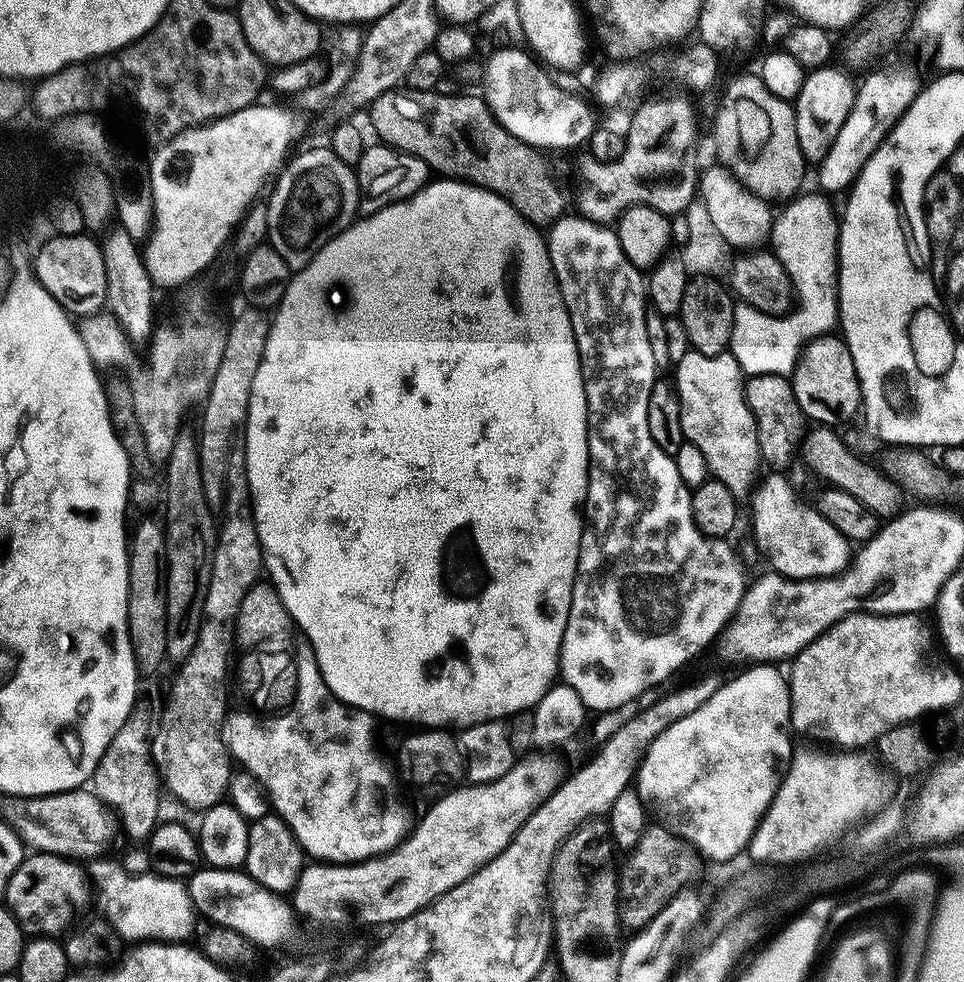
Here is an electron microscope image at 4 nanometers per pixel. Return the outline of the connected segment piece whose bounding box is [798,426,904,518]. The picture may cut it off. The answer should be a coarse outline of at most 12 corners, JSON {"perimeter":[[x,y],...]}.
{"perimeter":[[812,426],[798,456],[825,485],[877,517],[900,515],[901,487],[859,460],[832,426]]}

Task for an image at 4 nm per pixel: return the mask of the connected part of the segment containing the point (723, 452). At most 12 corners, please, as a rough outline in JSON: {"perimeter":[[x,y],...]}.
{"perimeter":[[731,351],[675,361],[685,441],[738,498],[762,466]]}

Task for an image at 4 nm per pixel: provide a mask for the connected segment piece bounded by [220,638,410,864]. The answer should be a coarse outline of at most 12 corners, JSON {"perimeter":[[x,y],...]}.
{"perimeter":[[307,640],[296,696],[229,711],[229,757],[313,861],[358,864],[409,831],[372,713]]}

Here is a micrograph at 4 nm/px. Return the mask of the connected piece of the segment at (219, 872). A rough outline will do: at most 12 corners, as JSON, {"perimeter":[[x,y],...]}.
{"perimeter":[[200,866],[186,885],[205,921],[249,945],[292,930],[283,897],[243,870]]}

